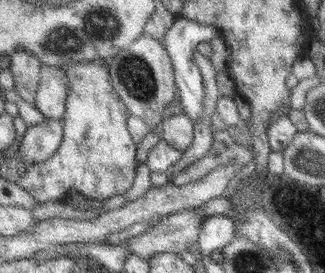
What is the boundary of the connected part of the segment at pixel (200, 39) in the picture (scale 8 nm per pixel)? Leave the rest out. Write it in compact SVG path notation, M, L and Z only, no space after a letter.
M176 16L172 26L165 34L164 40L166 49L169 56L174 63L174 79L178 82L179 97L183 104L184 114L192 119L194 123L199 121L199 117L203 115L205 107L203 106L203 99L205 99L205 87L203 86L203 77L201 71L196 63L193 61L193 52L197 45L201 43L209 42L211 38L219 36L220 32L215 25L203 25L203 23L197 23L195 21L189 21L180 16Z

